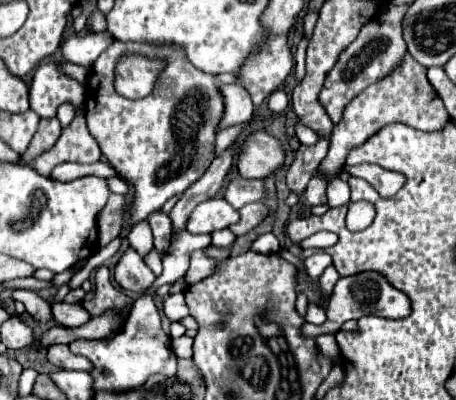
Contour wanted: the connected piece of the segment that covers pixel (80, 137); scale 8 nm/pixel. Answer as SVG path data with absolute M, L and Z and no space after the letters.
M80 106L80 112L74 116L72 124L62 130L58 138L58 146L54 146L54 150L40 154L36 160L31 162L30 166L34 170L40 170L42 176L50 176L52 168L62 162L92 164L100 160L102 152L96 146L96 140L92 140L86 130L86 120L84 120L82 110L84 108Z

